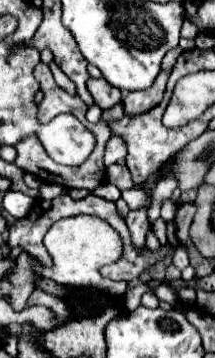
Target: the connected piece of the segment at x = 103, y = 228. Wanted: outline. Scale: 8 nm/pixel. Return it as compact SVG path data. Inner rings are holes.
M82 214L82 216L70 216L70 218L58 220L46 234L46 248L52 254L54 266L38 266L36 268L38 276L54 280L58 284L76 282L76 278L78 278L78 282L84 282L84 284L68 284L68 286L92 286L92 288L100 288L104 292L110 292L112 296L122 296L126 292L124 282L112 282L112 280L106 280L100 276L102 266L114 264L122 256L122 238L102 218ZM52 268L54 268L54 272L52 272ZM58 268L60 268L60 272L58 272ZM56 276L58 276L58 280L56 280Z

